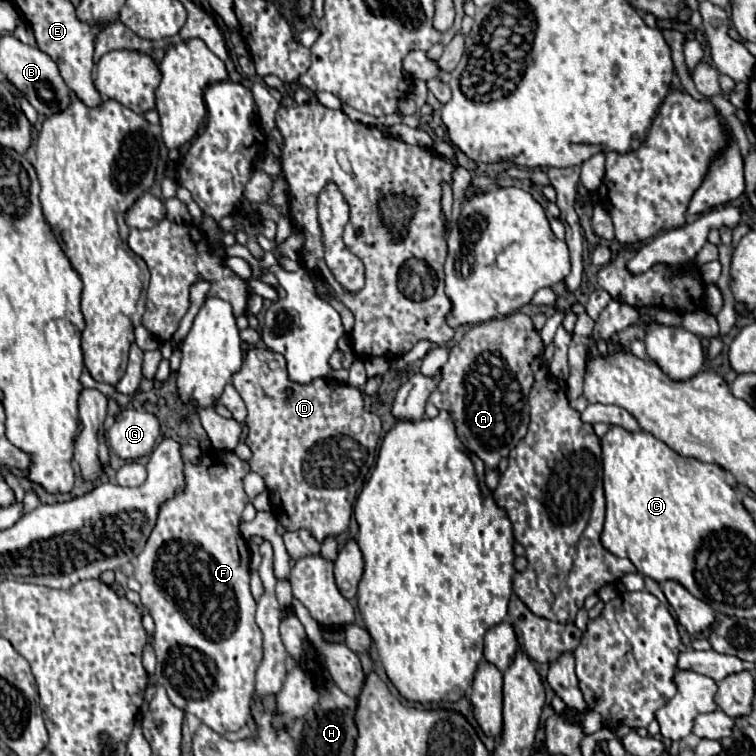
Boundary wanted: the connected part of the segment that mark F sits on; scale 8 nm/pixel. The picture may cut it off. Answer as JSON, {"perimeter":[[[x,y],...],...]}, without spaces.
{"perimeter":[[[223,450],[203,454],[197,466],[185,462],[187,486],[161,506],[155,530],[137,556],[135,566],[135,578],[141,584],[141,604],[155,620],[153,648],[157,654],[157,670],[153,678],[167,690],[169,700],[177,708],[195,714],[219,734],[239,732],[247,724],[251,696],[255,692],[255,672],[263,658],[263,638],[255,622],[255,600],[249,590],[249,550],[239,534],[239,518],[249,502],[243,490],[247,472],[247,462]]]}

